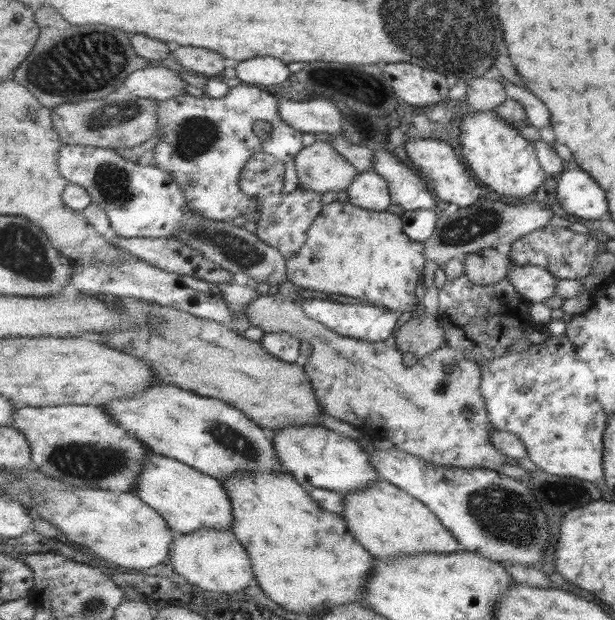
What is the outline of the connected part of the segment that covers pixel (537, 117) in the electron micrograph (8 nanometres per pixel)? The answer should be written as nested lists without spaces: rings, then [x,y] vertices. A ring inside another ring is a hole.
[[[491,69],[488,76],[504,83],[508,99],[516,99],[525,106],[527,117],[533,126],[537,128],[551,127],[551,113],[549,113],[547,105],[537,95],[533,95],[531,91],[527,91],[520,85],[509,81],[503,74],[497,72],[496,69]]]

